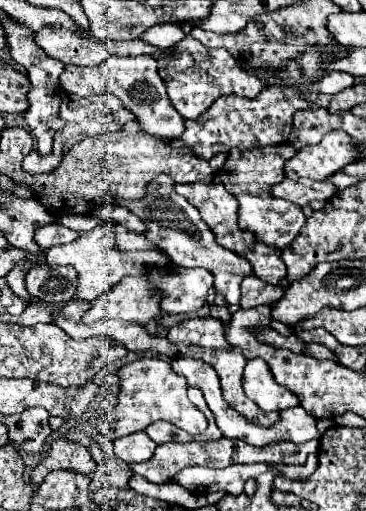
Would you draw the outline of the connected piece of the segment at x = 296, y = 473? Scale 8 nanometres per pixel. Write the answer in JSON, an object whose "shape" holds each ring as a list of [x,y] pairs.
{"shape":[[[310,454],[304,466],[274,466],[274,468],[290,480],[300,480],[300,478],[308,478],[316,470],[316,466],[318,466],[318,456]]]}

